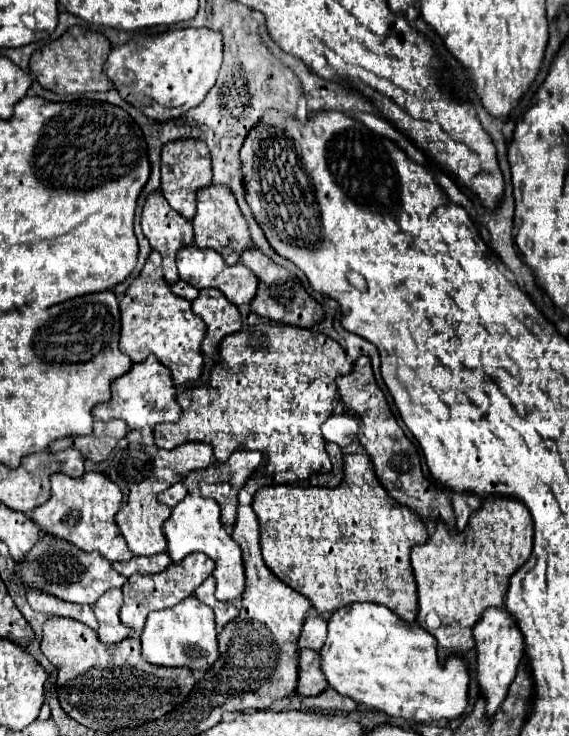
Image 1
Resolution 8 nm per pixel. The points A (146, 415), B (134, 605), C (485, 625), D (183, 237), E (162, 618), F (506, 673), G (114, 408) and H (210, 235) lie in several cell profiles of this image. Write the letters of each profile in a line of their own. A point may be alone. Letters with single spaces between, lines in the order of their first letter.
A G
B
C F
D
E
H

